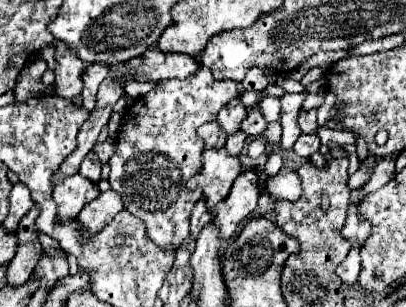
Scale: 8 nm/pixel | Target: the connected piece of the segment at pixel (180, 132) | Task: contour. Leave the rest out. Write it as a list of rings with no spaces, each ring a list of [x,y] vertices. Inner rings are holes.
[[[199,67],[191,77],[187,79],[163,79],[157,81],[157,85],[137,99],[129,111],[125,113],[125,121],[121,125],[121,131],[117,135],[117,151],[109,159],[109,183],[111,189],[117,191],[123,197],[125,209],[137,217],[141,217],[147,225],[147,237],[159,245],[179,247],[189,237],[189,215],[195,207],[195,203],[201,197],[201,189],[189,189],[187,181],[195,177],[203,167],[203,141],[197,137],[197,129],[203,123],[215,121],[217,113],[233,95],[239,95],[239,83],[229,81],[215,81],[205,67]]]

